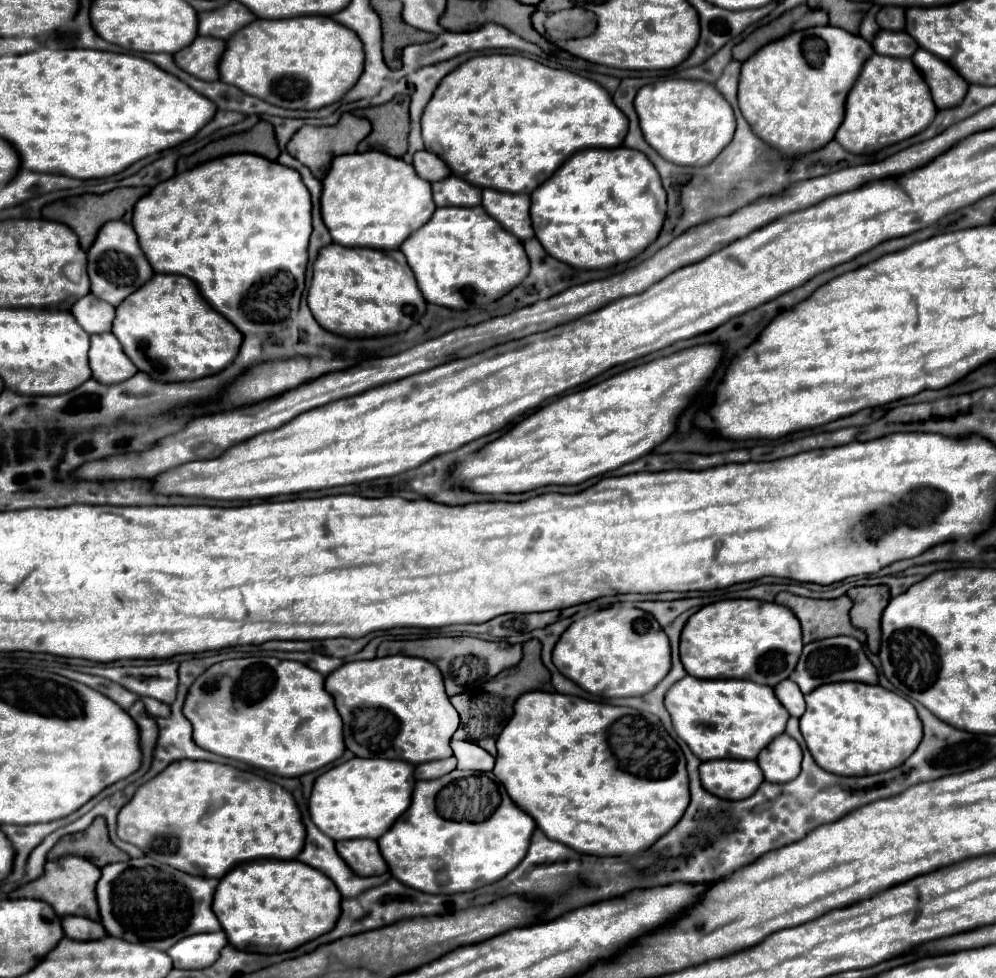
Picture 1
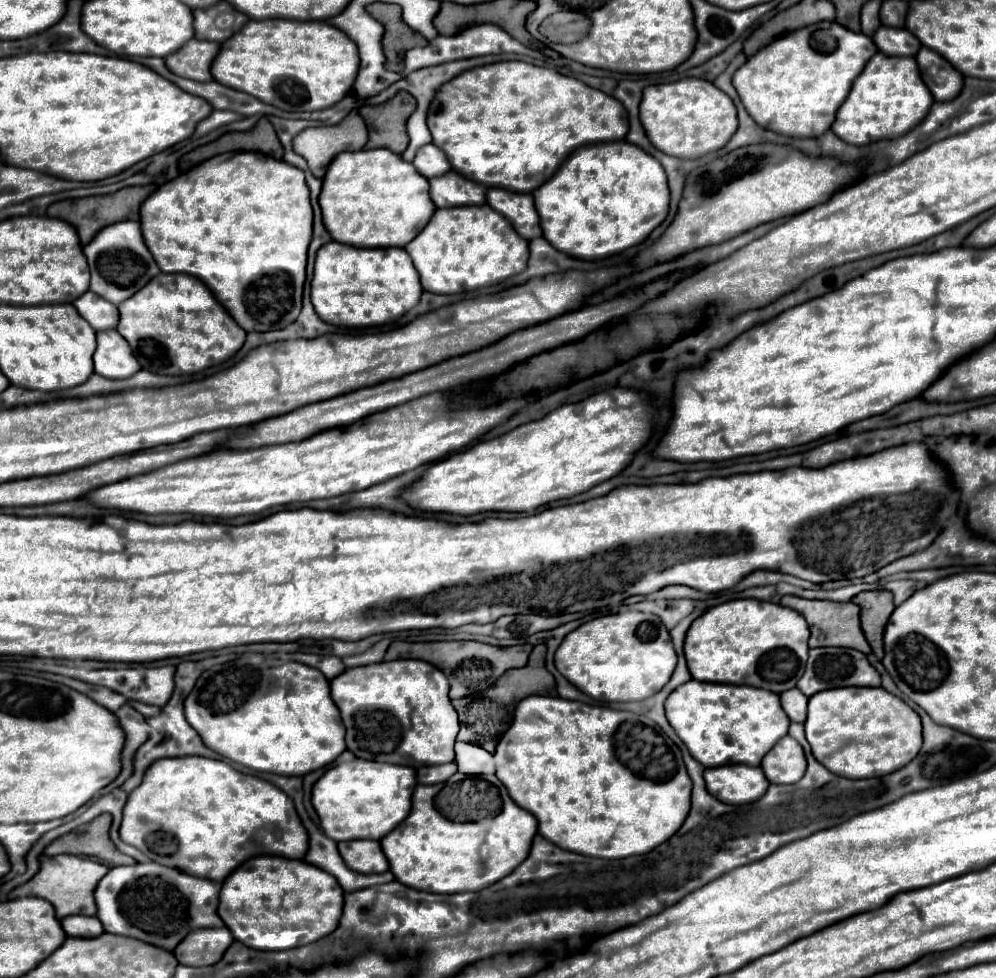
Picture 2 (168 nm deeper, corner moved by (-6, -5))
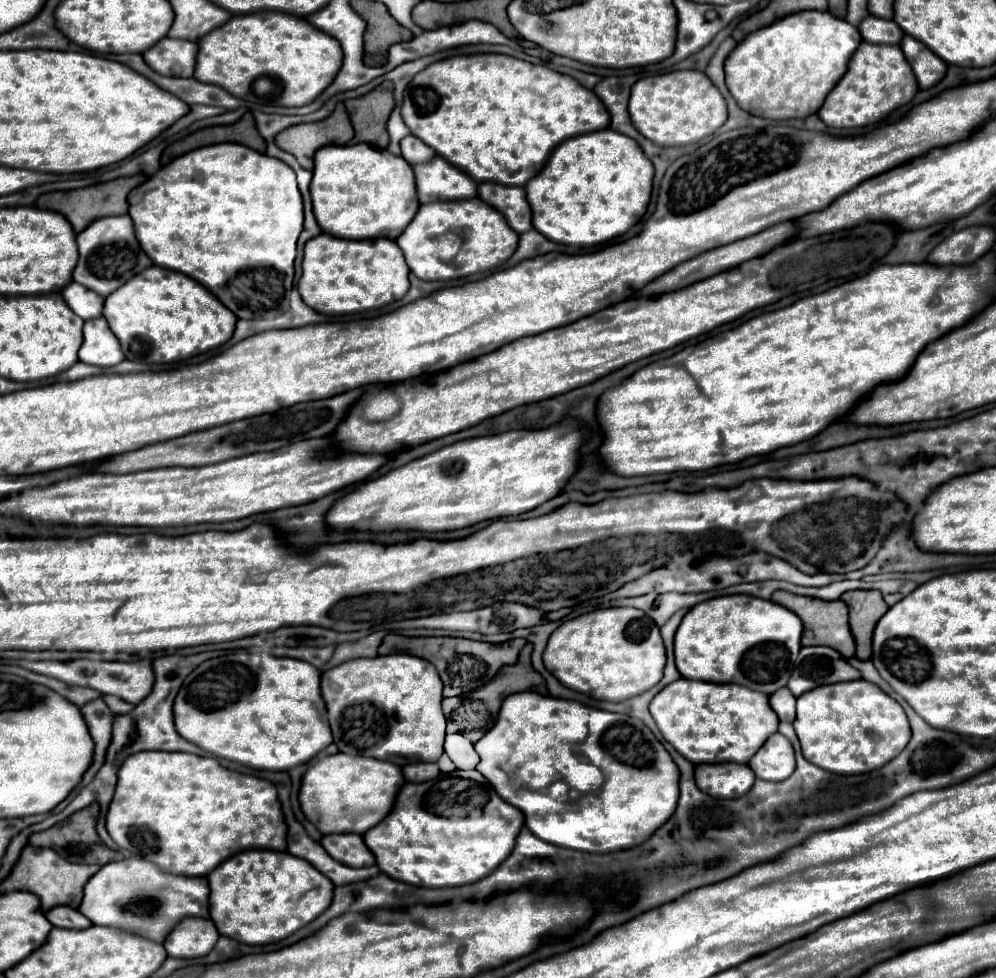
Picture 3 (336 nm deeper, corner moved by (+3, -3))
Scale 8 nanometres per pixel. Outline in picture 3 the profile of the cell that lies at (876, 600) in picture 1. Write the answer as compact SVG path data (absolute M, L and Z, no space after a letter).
M847 591L841 599L849 607L849 625L855 637L855 657L865 661L871 657L871 635L879 617L889 609L879 591Z

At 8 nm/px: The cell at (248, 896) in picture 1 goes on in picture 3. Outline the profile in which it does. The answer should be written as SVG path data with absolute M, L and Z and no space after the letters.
M247 849L229 857L229 861L223 861L209 875L209 885L211 885L209 911L213 923L217 925L217 931L221 935L233 937L249 945L267 945L289 937L293 931L313 921L331 905L335 889L333 881L329 881L329 877L325 877L319 869L313 869L309 861L301 861L299 857L293 857L285 851L263 851L263 849Z

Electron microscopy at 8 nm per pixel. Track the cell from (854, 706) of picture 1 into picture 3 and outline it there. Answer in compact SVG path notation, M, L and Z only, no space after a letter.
M865 679L823 685L797 699L797 717L793 721L803 757L813 765L839 773L859 775L889 763L909 743L911 729L901 705L885 695L875 683Z

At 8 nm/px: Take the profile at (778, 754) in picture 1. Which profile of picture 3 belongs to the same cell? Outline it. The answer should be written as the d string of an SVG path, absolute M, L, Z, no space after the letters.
M775 733L747 763L763 781L783 781L795 771L795 755L787 737Z

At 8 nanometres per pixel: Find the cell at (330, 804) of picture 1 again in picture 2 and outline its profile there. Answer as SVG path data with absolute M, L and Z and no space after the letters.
M352 759L348 763L340 763L328 769L312 789L312 805L320 817L320 827L334 841L350 841L350 839L376 839L388 835L412 807L412 793L416 781L416 769Z

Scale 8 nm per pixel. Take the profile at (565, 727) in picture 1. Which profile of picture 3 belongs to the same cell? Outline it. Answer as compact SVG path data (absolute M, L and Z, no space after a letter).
M535 691L513 693L505 697L497 725L475 743L475 751L481 757L477 771L493 785L497 795L523 811L525 825L533 835L559 847L589 853L635 847L651 837L677 807L677 765L665 747L653 739L649 729L629 715L599 711L577 701L555 699Z

